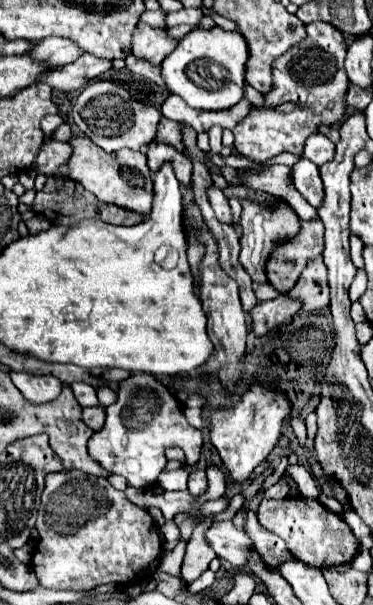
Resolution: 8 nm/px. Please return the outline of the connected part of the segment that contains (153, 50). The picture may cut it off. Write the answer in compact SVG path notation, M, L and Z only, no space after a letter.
M139 22L133 34L133 54L139 58L149 60L151 64L161 64L165 56L169 56L171 50L179 44L179 38L167 36L167 26L165 28L153 28L145 22Z

